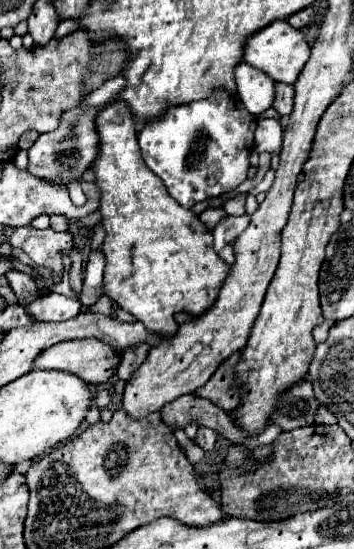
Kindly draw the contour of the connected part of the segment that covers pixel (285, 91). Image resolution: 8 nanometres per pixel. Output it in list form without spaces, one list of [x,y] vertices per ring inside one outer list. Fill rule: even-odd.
[[[276,83],[276,97],[272,105],[280,115],[290,115],[294,107],[294,85]]]

